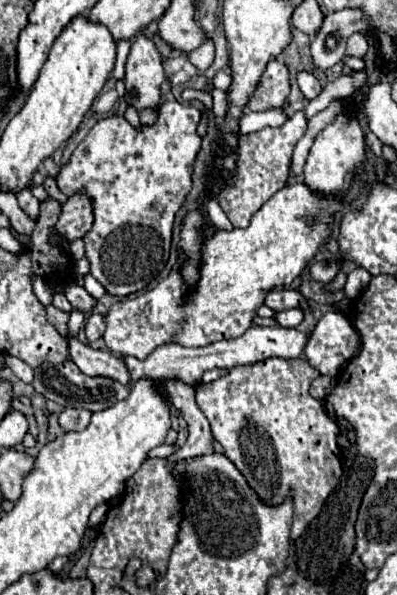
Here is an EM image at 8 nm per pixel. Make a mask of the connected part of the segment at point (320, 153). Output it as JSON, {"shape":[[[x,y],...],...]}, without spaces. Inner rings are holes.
{"shape":[[[339,115],[331,125],[327,125],[317,137],[309,151],[307,163],[303,167],[303,181],[311,191],[319,191],[319,195],[327,197],[339,197],[345,189],[345,177],[349,171],[353,171],[365,157],[363,147],[363,131],[359,129],[359,123],[355,115]]]}

